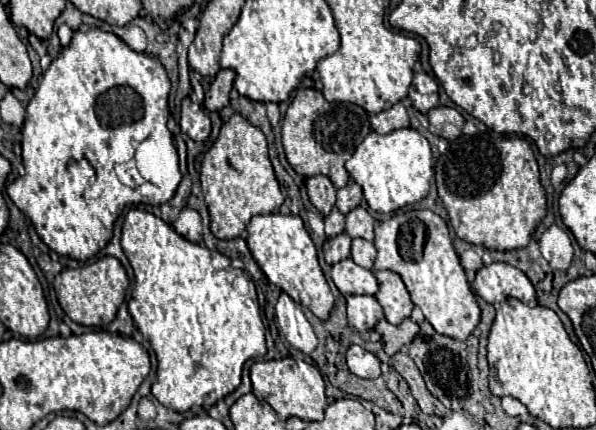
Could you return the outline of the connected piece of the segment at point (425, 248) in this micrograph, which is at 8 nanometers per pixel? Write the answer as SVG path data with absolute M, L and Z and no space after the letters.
M414 210L410 214L414 216L400 212L376 226L374 246L378 256L374 260L374 270L394 270L400 274L408 292L412 294L414 306L422 310L424 318L434 326L434 330L454 340L466 340L480 322L480 308L454 252L448 226L430 210Z

